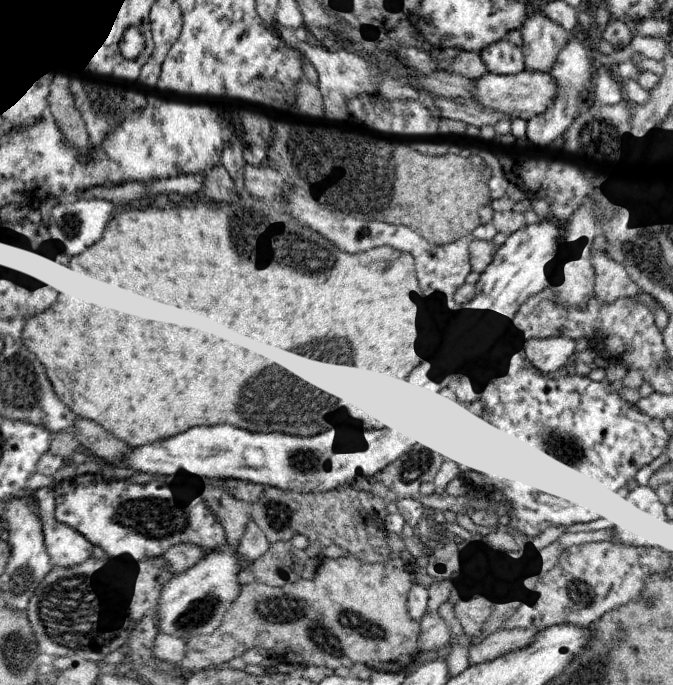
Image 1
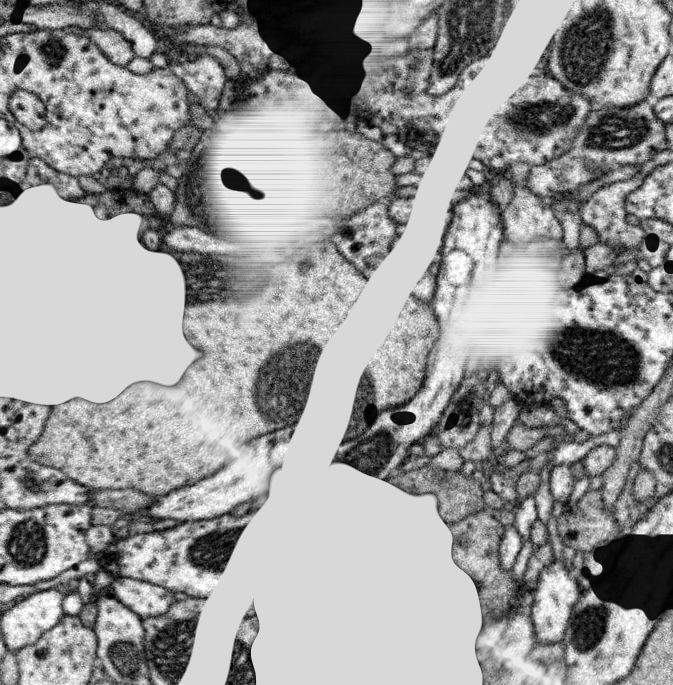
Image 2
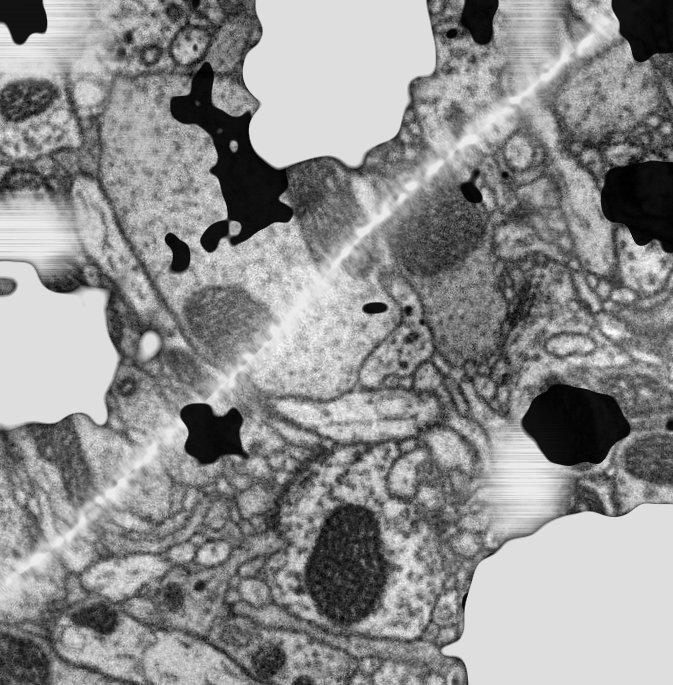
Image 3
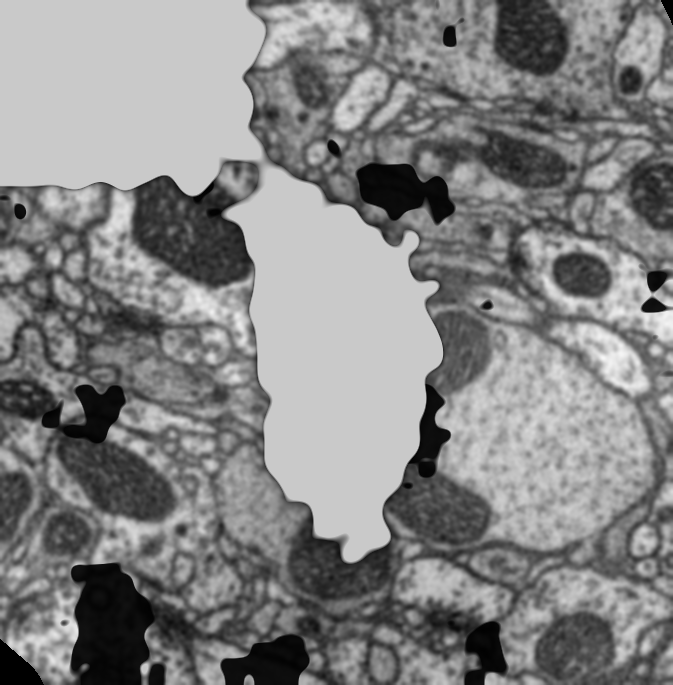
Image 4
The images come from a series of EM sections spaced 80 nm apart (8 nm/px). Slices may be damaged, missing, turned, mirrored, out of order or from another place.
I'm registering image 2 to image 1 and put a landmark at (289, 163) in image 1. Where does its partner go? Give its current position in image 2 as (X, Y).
(188, 215)

